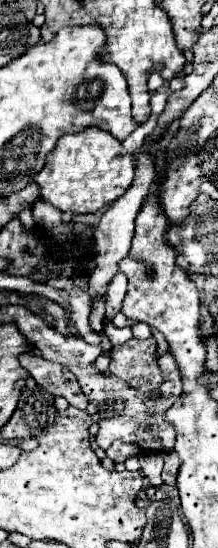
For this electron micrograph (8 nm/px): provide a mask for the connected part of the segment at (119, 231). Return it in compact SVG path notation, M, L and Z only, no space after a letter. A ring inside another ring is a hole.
M140 148L138 158L136 158L136 176L134 176L132 186L116 202L110 204L110 208L104 212L100 224L94 230L96 268L90 272L90 282L88 282L88 294L92 296L94 304L98 302L98 296L106 296L112 276L118 272L118 262L126 258L126 254L130 252L130 242L134 236L134 216L138 214L138 204L142 204L142 196L150 192L152 182L154 182L154 164L150 164L150 156L146 156L146 148Z

